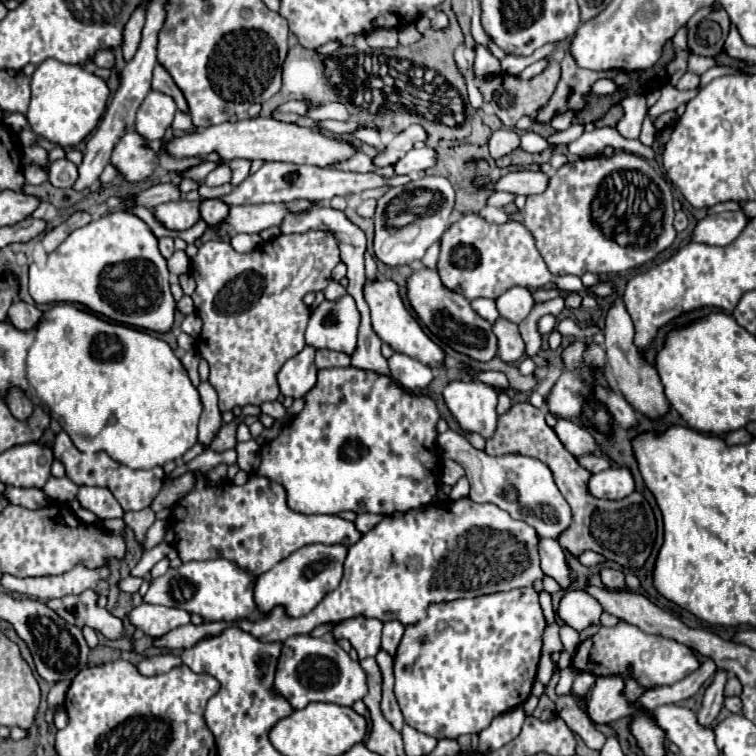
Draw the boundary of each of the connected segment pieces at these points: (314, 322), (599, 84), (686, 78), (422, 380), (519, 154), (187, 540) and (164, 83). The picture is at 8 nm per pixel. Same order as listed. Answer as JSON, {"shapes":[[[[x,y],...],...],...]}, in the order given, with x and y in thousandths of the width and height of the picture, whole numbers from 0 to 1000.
{"shapes":[[[[464,389],[448,397],[427,397],[409,421],[403,452],[417,463],[440,463],[467,471],[472,460],[472,437],[478,415]]],[[[807,104],[791,106],[782,119],[784,124],[807,126],[816,119],[817,114]]],[[[903,98],[903,101],[896,106],[896,111],[893,111],[893,116],[901,119],[901,122],[917,119],[917,116],[922,116],[922,114],[925,114],[925,101],[919,101],[919,98]]],[[[522,466],[515,474],[515,487],[520,489],[520,500],[528,508],[533,508],[533,513],[538,513],[538,516],[560,516],[573,503],[573,492],[567,484],[562,484],[536,468]]],[[[689,196],[679,198],[679,204],[671,204],[668,209],[660,209],[657,212],[657,220],[660,222],[668,222],[668,220],[700,220],[700,217],[718,217],[718,214],[726,214],[731,204],[731,196],[721,198],[721,201],[713,201],[713,204],[700,204]]],[[[261,627],[258,648],[239,659],[229,672],[226,698],[231,704],[231,725],[242,743],[298,738],[335,762],[358,754],[366,743],[406,720],[467,722],[480,709],[470,698],[470,690],[454,688],[451,683],[406,683],[382,675],[377,648],[353,632],[340,630],[332,630],[321,643],[303,638],[274,643],[271,630]]],[[[208,85],[205,93],[202,93],[202,119],[216,122],[216,124],[224,124],[224,127],[231,132],[231,138],[234,138],[234,143],[237,143],[239,148],[250,148],[242,122],[234,116],[234,111],[231,111],[229,103],[226,103],[226,98],[224,98],[213,85]]]]}

